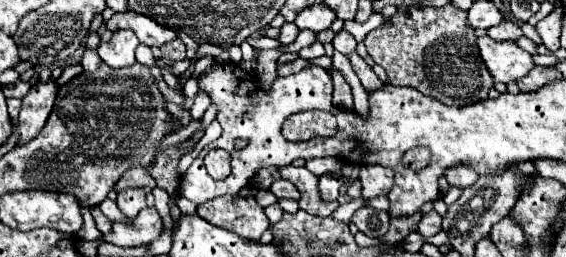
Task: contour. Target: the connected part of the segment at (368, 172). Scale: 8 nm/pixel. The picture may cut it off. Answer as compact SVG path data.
M362 165L360 167L362 197L372 199L378 195L388 195L394 185L394 171L382 165Z

